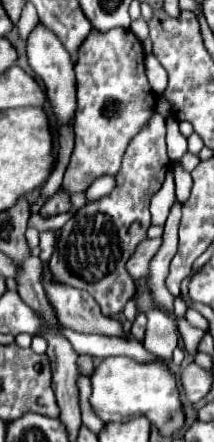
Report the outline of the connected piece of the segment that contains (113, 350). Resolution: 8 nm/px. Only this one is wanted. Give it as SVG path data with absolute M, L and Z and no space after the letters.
M63 330L65 338L73 344L79 354L109 358L109 356L129 356L141 362L153 360L153 354L147 354L139 340L125 340L125 338L109 338L109 336L95 336L95 334L77 334L73 330Z

